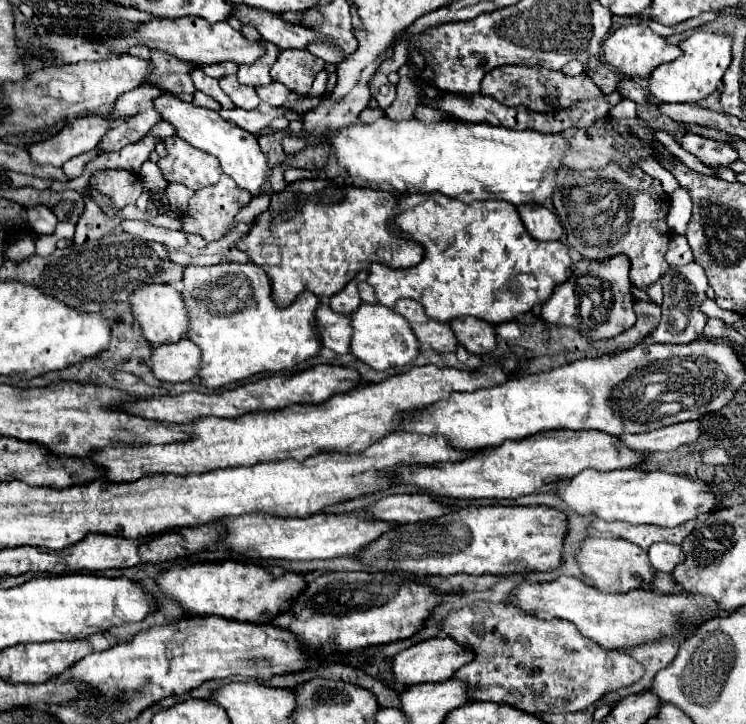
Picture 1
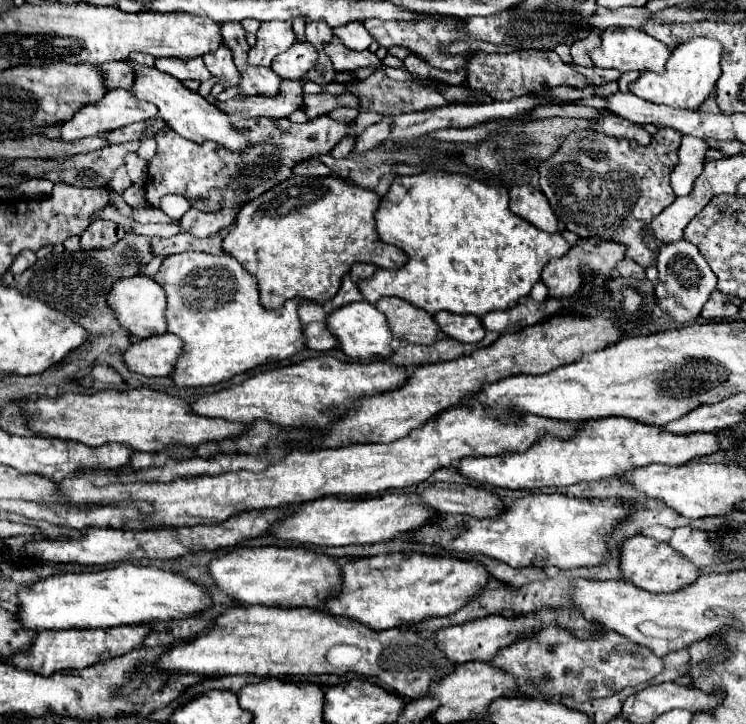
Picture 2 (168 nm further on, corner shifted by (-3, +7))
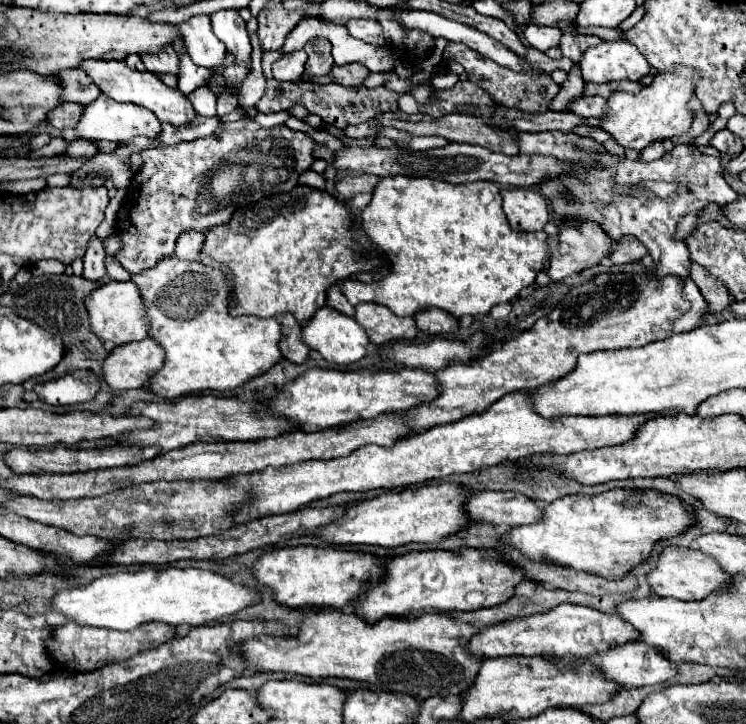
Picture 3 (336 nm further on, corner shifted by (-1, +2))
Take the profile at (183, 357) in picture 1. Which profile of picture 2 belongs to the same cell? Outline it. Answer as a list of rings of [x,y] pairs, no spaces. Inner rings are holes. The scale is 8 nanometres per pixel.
[[[173,333],[147,337],[139,343],[133,343],[131,349],[123,355],[127,367],[145,377],[167,377],[173,373],[179,355],[183,353],[181,337]]]

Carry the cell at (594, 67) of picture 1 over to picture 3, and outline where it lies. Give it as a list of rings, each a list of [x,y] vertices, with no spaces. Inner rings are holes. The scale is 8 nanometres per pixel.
[[[559,22],[557,28],[563,32],[561,36],[561,52],[563,56],[571,58],[573,62],[579,62],[581,56],[585,54],[587,48],[601,44],[603,40],[599,36],[587,36],[587,34],[577,34],[577,28],[571,22]]]

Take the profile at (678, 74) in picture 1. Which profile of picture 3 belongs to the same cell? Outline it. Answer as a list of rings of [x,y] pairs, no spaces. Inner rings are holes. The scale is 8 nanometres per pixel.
[[[677,66],[675,72],[655,76],[655,80],[639,94],[615,92],[611,98],[607,98],[607,114],[599,118],[601,122],[595,128],[605,130],[625,150],[633,148],[637,152],[647,148],[651,142],[663,142],[681,136],[689,130],[693,120],[693,114],[687,110],[687,102],[693,96],[695,80],[697,70],[685,70],[683,66]]]

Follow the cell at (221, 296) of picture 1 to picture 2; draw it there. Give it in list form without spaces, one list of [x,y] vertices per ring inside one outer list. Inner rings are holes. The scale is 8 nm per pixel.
[[[187,251],[165,257],[155,281],[167,293],[167,329],[179,335],[185,343],[185,351],[179,357],[173,381],[179,387],[207,387],[231,379],[233,375],[245,373],[253,367],[283,361],[305,349],[303,325],[299,321],[301,299],[289,299],[281,309],[267,309],[259,301],[257,279],[231,255],[209,255],[201,251]]]

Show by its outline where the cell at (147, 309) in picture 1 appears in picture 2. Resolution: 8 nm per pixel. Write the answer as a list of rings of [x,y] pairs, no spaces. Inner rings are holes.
[[[135,275],[123,281],[115,283],[115,289],[111,289],[111,305],[115,305],[115,317],[119,317],[121,325],[129,329],[129,333],[137,337],[151,337],[159,333],[167,333],[167,295],[163,287],[147,275]]]

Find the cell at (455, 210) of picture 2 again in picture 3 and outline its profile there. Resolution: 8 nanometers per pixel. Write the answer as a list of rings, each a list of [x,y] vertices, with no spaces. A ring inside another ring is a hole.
[[[391,176],[391,178],[381,178],[373,190],[373,198],[371,202],[365,206],[365,210],[361,212],[361,226],[365,230],[365,234],[369,236],[369,240],[383,248],[383,254],[387,256],[387,260],[391,262],[391,272],[389,276],[385,276],[379,282],[357,282],[357,280],[345,280],[341,284],[343,294],[347,296],[347,300],[357,306],[361,302],[375,302],[375,304],[383,304],[387,306],[393,314],[397,316],[415,316],[421,310],[427,310],[431,306],[443,308],[447,310],[451,316],[461,318],[465,314],[489,314],[491,306],[501,304],[501,302],[511,302],[515,296],[519,296],[519,292],[527,286],[531,286],[535,282],[535,276],[539,270],[545,268],[547,256],[549,256],[549,248],[547,248],[547,234],[545,232],[515,232],[511,230],[511,226],[507,224],[507,218],[503,214],[501,208],[501,194],[499,188],[493,182],[471,182],[471,184],[449,184],[443,180],[431,180],[431,178],[409,178],[409,176]]]

